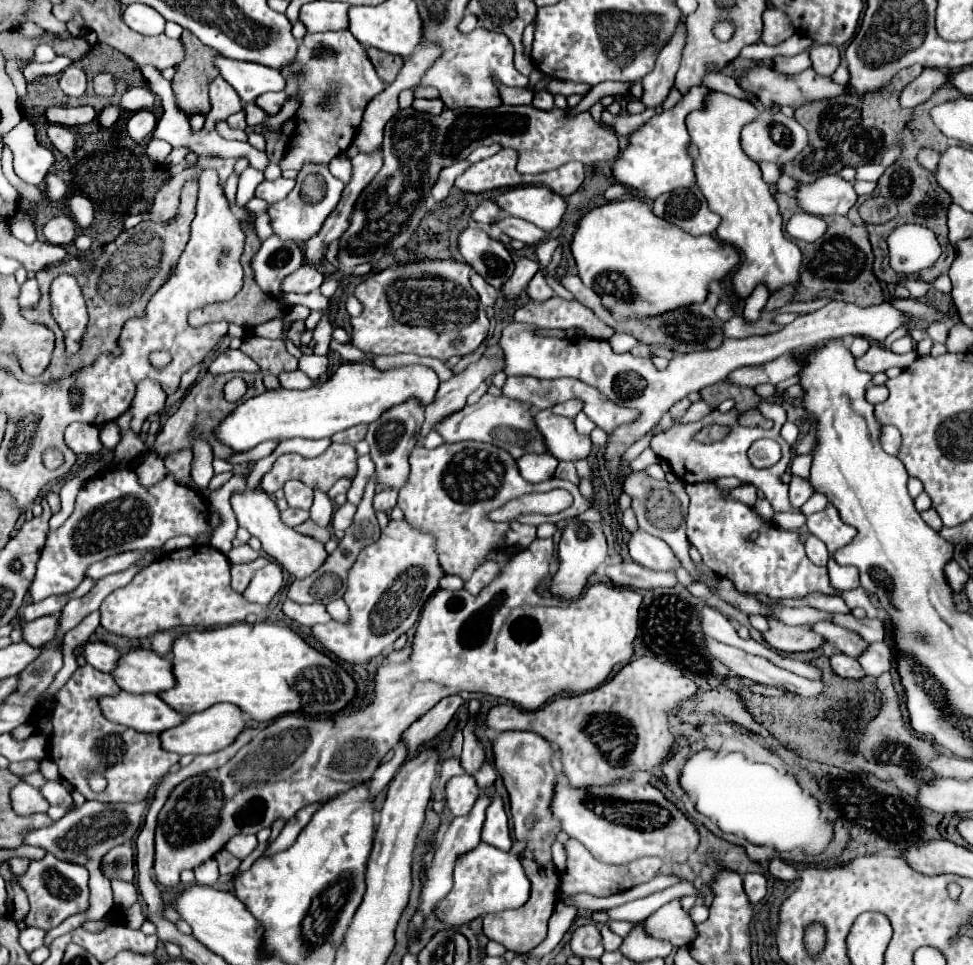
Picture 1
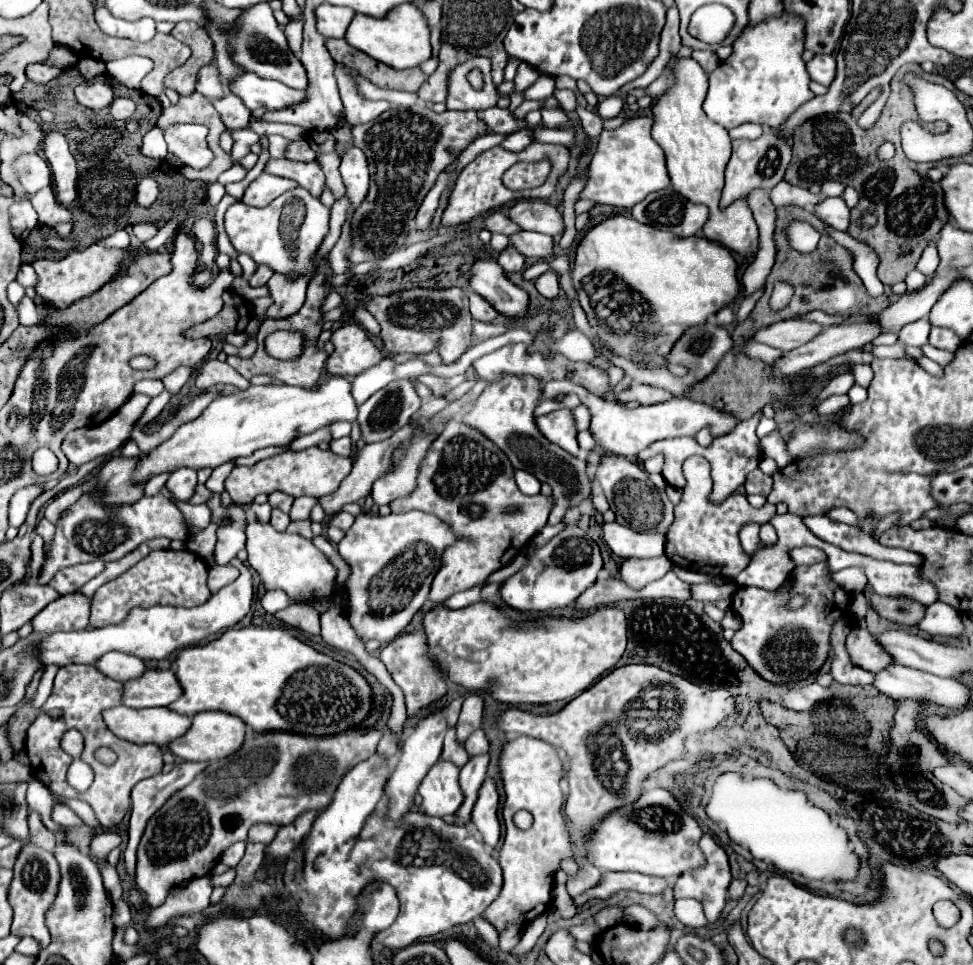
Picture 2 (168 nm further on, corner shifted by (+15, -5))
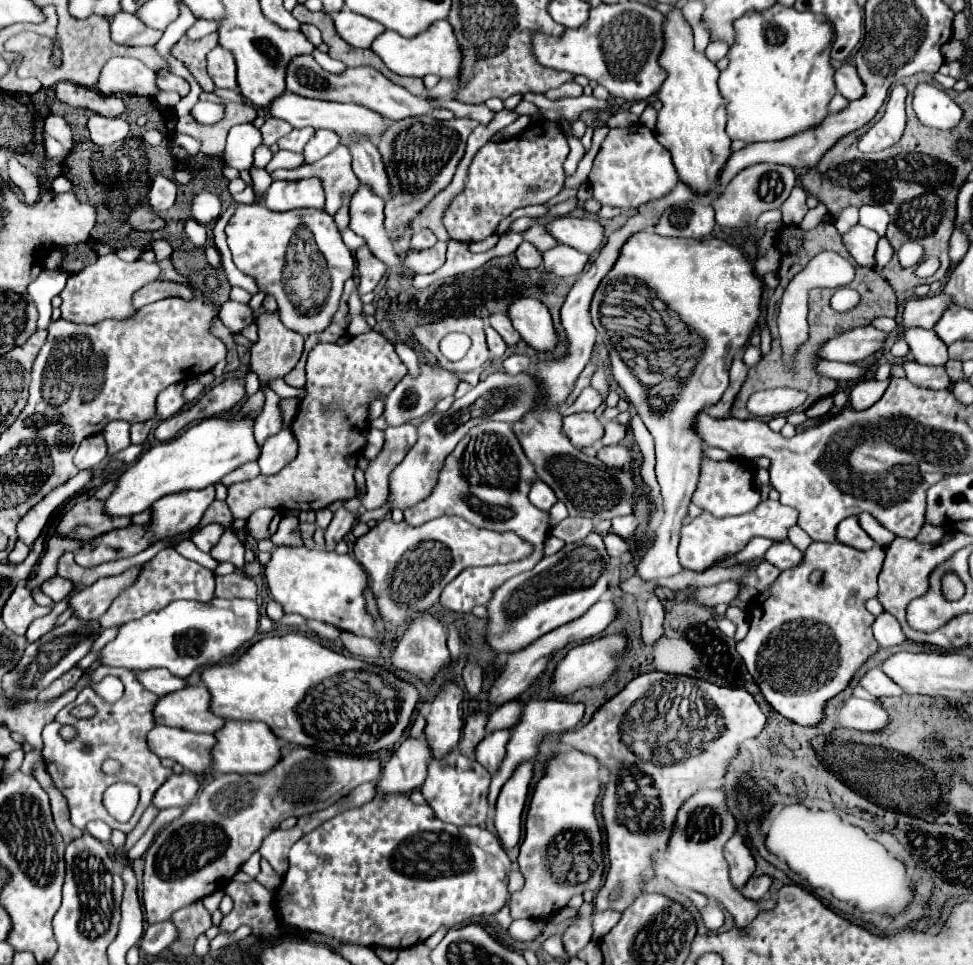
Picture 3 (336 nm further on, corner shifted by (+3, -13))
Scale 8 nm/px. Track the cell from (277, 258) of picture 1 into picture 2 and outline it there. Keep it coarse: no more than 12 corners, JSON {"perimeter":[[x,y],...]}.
{"perimeter":[[258,266],[250,278],[252,286],[262,286],[270,280],[272,268]]}

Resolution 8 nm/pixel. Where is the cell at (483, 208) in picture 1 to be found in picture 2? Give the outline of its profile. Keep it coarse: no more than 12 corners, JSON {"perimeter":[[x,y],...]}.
{"perimeter":[[498,210],[484,216],[490,232],[514,234],[520,230],[506,214]]}

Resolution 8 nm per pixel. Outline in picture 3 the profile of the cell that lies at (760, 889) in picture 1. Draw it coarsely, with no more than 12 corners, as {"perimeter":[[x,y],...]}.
{"perimeter":[[752,876],[742,894],[750,900],[762,900],[772,876]]}

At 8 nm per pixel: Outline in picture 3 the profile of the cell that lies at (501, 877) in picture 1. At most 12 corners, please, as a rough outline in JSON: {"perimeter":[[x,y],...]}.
{"perimeter":[[408,794],[290,850],[284,926],[410,948],[498,912],[510,858]]}

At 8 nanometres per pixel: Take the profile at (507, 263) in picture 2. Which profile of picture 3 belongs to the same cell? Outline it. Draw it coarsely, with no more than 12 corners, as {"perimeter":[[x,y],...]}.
{"perimeter":[[526,240],[514,254],[522,268],[538,268],[542,254]]}

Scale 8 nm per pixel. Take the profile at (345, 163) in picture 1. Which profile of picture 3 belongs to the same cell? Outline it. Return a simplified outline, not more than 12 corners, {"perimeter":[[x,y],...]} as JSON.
{"perimeter":[[349,228],[341,236],[353,255],[359,247],[366,244],[362,237]]}

